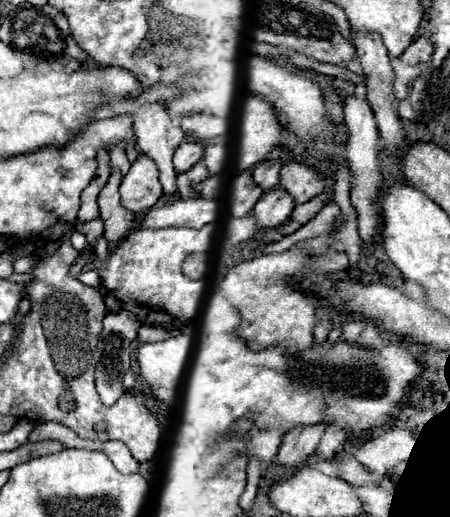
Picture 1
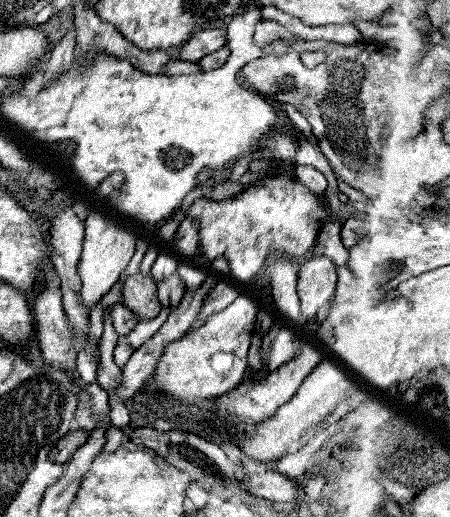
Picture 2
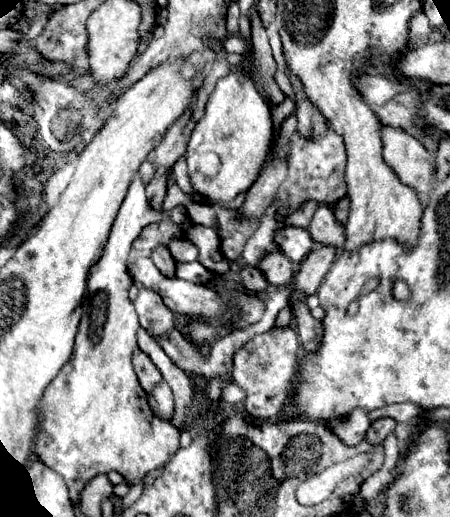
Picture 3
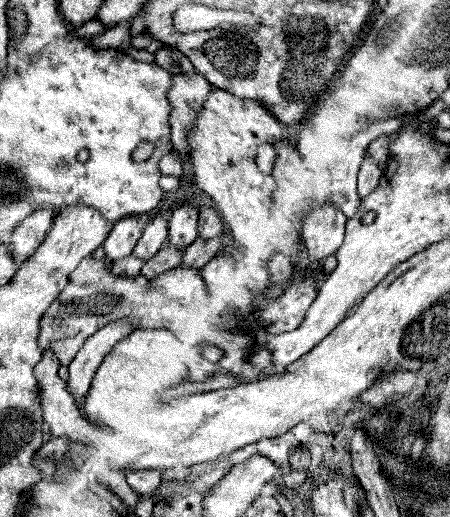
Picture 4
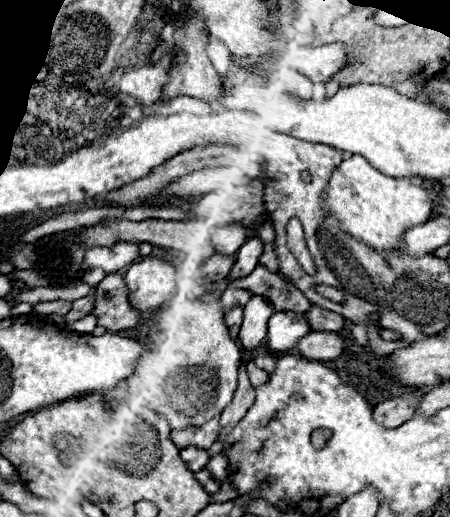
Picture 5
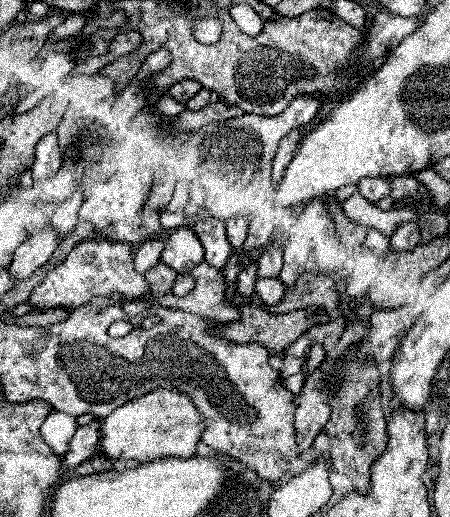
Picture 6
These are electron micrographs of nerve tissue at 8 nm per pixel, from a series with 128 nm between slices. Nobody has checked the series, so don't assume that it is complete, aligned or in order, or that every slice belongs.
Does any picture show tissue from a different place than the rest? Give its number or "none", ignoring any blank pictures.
none

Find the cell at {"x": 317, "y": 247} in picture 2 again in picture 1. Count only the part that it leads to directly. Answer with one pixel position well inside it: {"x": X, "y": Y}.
{"x": 118, "y": 221}

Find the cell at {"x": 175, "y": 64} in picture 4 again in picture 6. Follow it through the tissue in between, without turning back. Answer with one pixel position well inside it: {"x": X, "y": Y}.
{"x": 207, "y": 97}

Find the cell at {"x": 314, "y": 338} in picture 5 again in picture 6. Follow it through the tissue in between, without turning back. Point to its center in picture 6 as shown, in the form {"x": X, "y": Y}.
{"x": 150, "y": 253}

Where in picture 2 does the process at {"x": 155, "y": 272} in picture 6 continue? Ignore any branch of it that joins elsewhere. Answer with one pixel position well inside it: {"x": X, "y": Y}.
{"x": 170, "y": 291}

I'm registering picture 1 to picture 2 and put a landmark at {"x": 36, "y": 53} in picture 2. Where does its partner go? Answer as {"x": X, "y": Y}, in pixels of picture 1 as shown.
{"x": 301, "y": 494}

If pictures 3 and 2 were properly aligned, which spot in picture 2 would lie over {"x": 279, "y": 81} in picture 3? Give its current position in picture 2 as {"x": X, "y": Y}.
{"x": 109, "y": 379}

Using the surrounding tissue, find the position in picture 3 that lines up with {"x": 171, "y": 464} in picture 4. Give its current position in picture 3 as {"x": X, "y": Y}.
{"x": 174, "y": 44}

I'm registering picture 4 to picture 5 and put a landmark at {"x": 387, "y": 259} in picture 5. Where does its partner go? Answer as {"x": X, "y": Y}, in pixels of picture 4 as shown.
{"x": 95, "y": 346}

